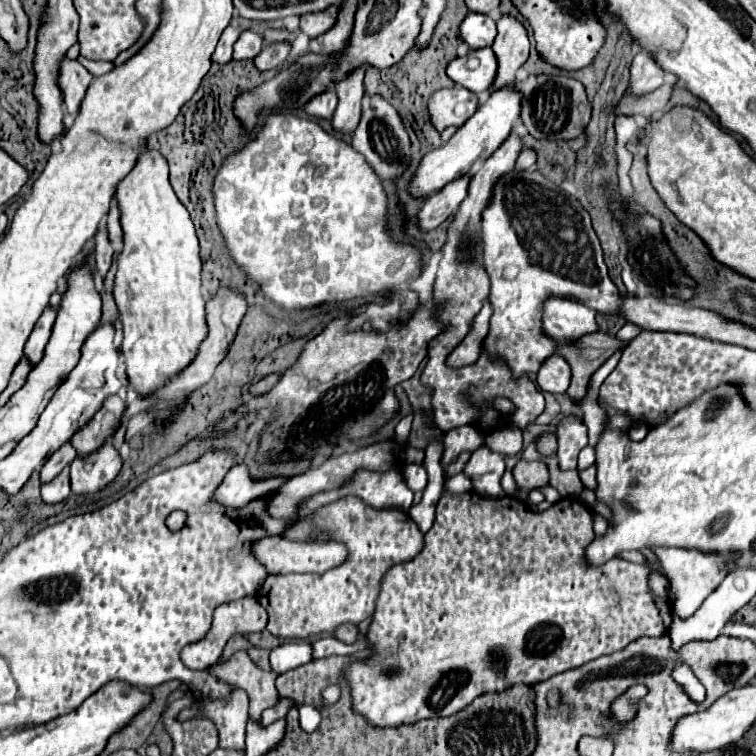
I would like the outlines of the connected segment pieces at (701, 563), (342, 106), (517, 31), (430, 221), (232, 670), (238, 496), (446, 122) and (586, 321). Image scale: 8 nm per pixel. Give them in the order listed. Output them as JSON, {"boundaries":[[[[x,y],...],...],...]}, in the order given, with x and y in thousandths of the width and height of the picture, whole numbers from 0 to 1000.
{"boundaries":[[[[868,722],[862,730],[873,738],[876,751],[886,767],[886,794],[894,807],[897,817],[913,817],[926,799],[934,794],[934,788],[958,767],[963,759],[963,743],[974,741],[976,733],[942,733],[929,728],[907,728],[907,725],[886,725],[886,722]]],[[[474,93],[455,103],[455,108],[444,108],[442,119],[447,124],[447,143],[439,156],[439,169],[450,177],[466,177],[476,161],[476,138],[481,130],[481,95]]],[[[664,21],[659,26],[659,48],[651,58],[659,79],[659,93],[648,122],[669,116],[683,106],[683,93],[698,79],[698,63],[701,56],[696,37],[683,24]]],[[[606,235],[603,241],[595,241],[593,246],[587,246],[587,251],[577,254],[574,259],[569,259],[556,280],[553,280],[553,299],[563,307],[579,302],[595,283],[601,283],[601,278],[608,272],[608,267],[616,262],[616,251],[619,251],[619,241],[622,235]]],[[[312,862],[299,878],[286,878],[275,886],[291,899],[304,899],[310,907],[325,913],[331,923],[331,947],[344,955],[344,944],[349,937],[368,931],[368,918],[362,910],[365,889],[349,889],[336,881],[325,862]]],[[[315,614],[302,624],[296,638],[286,648],[286,661],[299,669],[317,672],[317,669],[325,669],[333,659],[344,659],[344,656],[365,651],[381,635],[384,635],[381,630],[362,630],[362,627],[354,632],[339,635],[328,624],[325,614]]],[[[611,114],[582,116],[566,132],[569,164],[585,175],[593,167],[608,169],[632,143],[632,127]]],[[[728,394],[720,399],[720,437],[741,455],[759,455],[770,444],[791,439],[791,426],[788,426],[788,410],[770,405],[765,399],[749,397],[749,394]]]]}

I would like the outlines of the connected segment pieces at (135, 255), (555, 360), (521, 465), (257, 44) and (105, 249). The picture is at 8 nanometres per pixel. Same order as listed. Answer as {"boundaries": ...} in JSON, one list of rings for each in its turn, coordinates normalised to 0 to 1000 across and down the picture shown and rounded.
{"boundaries":[[[[188,198],[185,212],[172,230],[156,243],[153,262],[161,280],[164,302],[164,331],[156,339],[156,362],[151,373],[151,394],[161,415],[164,450],[161,468],[167,481],[167,497],[175,516],[183,524],[196,526],[222,503],[233,500],[243,484],[249,484],[265,460],[265,452],[275,444],[270,394],[265,389],[265,360],[267,344],[262,336],[262,315],[251,291],[249,278],[233,262],[222,241],[222,217],[206,198]]],[[[733,468],[730,474],[725,474],[725,479],[720,479],[720,484],[712,492],[712,511],[717,519],[728,519],[728,521],[746,521],[754,511],[754,484],[751,479]]],[[[688,608],[677,622],[683,638],[683,656],[696,661],[701,648],[717,646],[725,640],[725,616],[720,610]]],[[[325,40],[317,45],[315,56],[310,58],[310,79],[333,79],[347,66],[344,45]]],[[[138,299],[124,310],[124,347],[127,347],[127,365],[138,368],[148,347],[148,325]]]]}

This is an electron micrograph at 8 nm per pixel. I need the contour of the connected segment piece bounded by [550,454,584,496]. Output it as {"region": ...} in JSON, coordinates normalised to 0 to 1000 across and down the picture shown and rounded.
{"region":[[[735,601],[728,603],[728,627],[730,643],[741,651],[741,656],[767,656],[772,643],[765,632],[765,622],[741,622]]]}

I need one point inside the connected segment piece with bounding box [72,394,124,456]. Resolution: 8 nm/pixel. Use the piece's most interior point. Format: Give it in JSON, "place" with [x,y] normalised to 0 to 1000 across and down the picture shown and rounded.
{"place":[119,578]}

